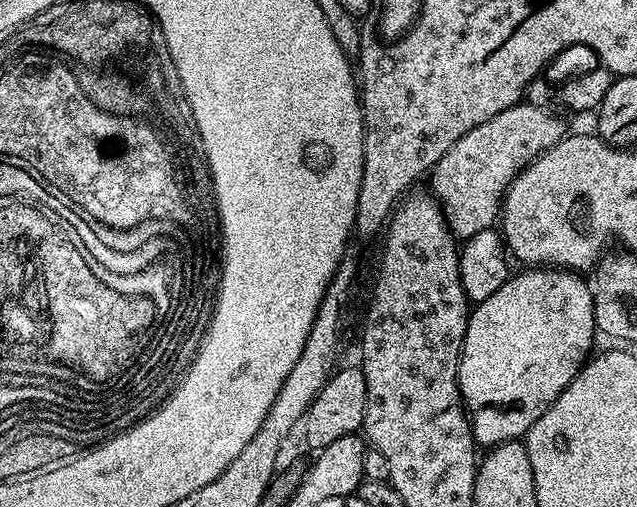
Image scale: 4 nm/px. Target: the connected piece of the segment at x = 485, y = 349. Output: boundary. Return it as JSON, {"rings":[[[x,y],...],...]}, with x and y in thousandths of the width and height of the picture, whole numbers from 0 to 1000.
{"rings":[[[834,525],[826,533],[815,533],[810,540],[797,542],[796,554],[786,564],[786,572],[780,572],[780,580],[771,582],[768,588],[750,594],[738,609],[733,627],[733,649],[730,651],[730,667],[727,669],[727,696],[721,700],[721,767],[727,779],[728,799],[739,822],[739,852],[746,860],[747,878],[776,880],[790,876],[794,868],[813,868],[826,862],[829,848],[837,840],[837,832],[843,832],[843,824],[849,824],[849,817],[856,817],[856,809],[862,809],[862,801],[874,783],[887,769],[887,761],[893,761],[893,753],[900,753],[900,746],[914,730],[917,718],[922,716],[929,700],[928,677],[937,667],[937,653],[932,631],[932,588],[929,584],[929,562],[915,554],[914,542],[904,540],[895,533],[881,529],[860,529],[857,525]]]}

